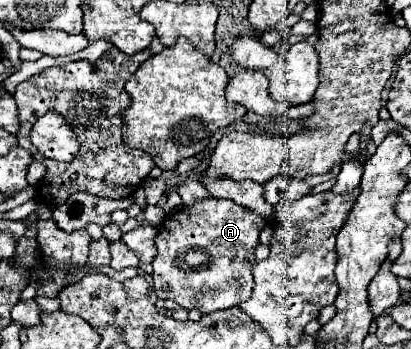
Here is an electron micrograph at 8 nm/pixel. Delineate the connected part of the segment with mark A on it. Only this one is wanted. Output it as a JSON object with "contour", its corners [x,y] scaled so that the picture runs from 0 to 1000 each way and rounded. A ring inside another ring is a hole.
{"contour":[[[489,573],[470,590],[445,590],[401,625],[401,636],[382,653],[382,734],[372,745],[372,825],[387,860],[421,860],[450,888],[479,883],[489,900],[547,888],[582,877],[616,837],[616,785],[611,768],[620,756],[620,705],[630,699],[630,665],[645,648],[645,630],[611,607],[596,590],[582,590],[562,573]]]}

